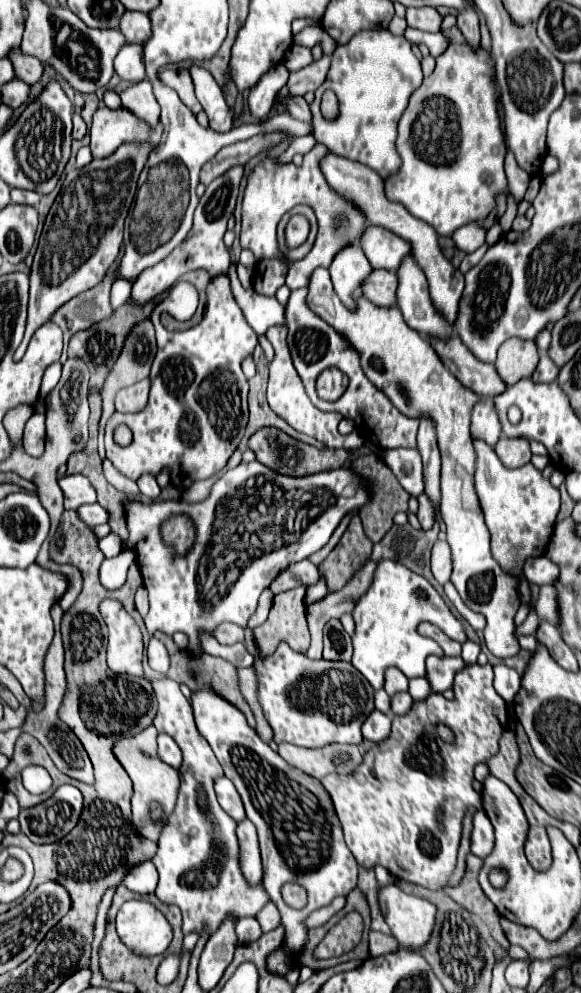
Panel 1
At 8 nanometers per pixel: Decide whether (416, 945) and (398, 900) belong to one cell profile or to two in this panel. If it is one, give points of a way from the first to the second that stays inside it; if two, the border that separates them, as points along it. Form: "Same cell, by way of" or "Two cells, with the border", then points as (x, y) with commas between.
Same cell, by way of (409, 920)

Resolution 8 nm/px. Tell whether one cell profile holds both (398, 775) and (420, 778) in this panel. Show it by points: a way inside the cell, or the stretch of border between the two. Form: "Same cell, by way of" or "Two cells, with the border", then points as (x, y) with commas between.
Same cell, by way of (409, 775)

